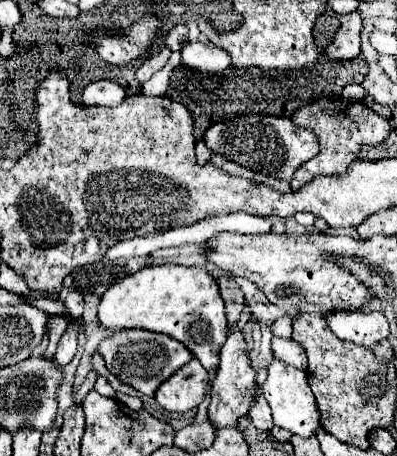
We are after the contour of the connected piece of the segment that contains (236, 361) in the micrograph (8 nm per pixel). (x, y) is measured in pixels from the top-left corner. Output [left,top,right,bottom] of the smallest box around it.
[209,328,257,428]

